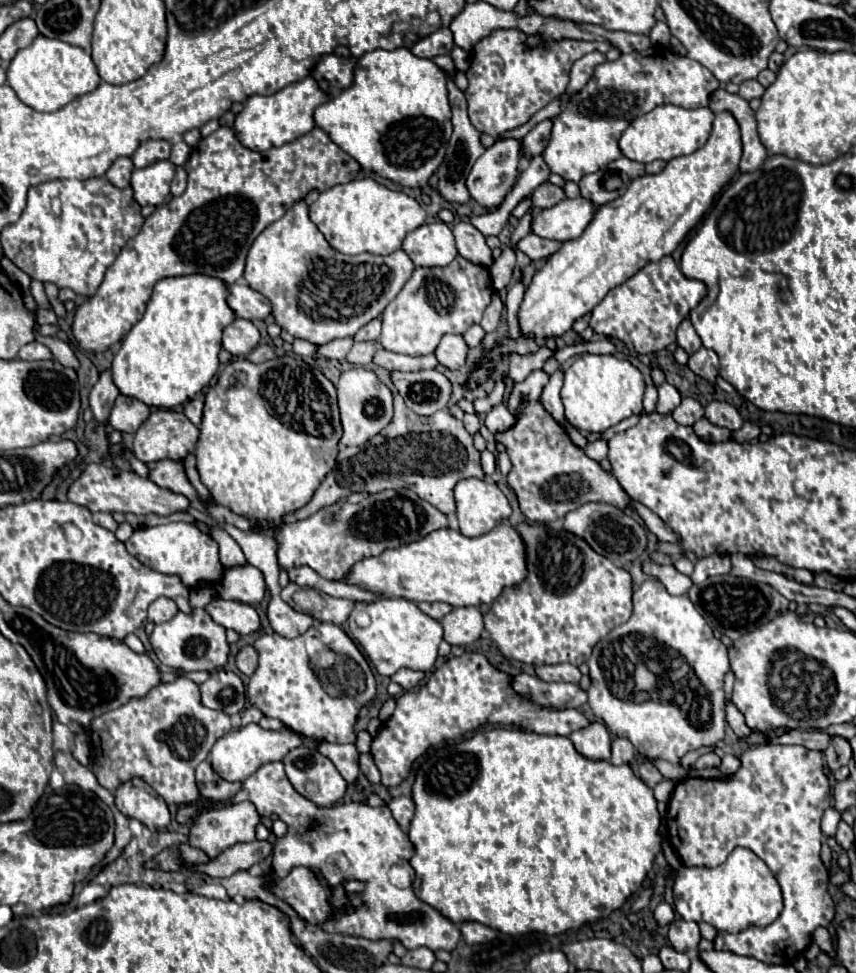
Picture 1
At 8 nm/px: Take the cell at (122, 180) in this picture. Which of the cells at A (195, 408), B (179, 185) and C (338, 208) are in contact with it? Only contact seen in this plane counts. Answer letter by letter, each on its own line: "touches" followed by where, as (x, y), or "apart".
A: apart
B: apart
C: apart

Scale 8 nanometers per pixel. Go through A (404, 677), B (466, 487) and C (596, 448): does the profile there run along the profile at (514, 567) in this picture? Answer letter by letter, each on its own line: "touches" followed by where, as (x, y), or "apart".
A: apart
B: touches (480, 534)
C: apart

